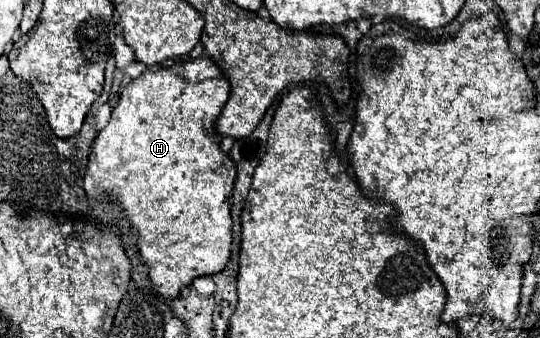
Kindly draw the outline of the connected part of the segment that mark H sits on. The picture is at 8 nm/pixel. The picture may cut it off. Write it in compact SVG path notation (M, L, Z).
M200 56L200 58L190 58L190 60L180 60L174 62L172 66L160 66L160 68L148 68L144 74L140 74L136 80L132 80L120 94L116 108L112 110L110 122L106 124L106 128L102 128L98 132L98 136L94 138L92 144L92 152L90 152L90 162L88 162L88 170L84 176L84 190L90 198L90 204L96 204L94 198L98 198L100 194L106 194L114 200L120 202L122 210L122 218L128 220L130 224L138 226L138 252L144 258L144 262L150 268L150 282L152 288L156 292L160 292L166 298L176 298L182 290L182 286L188 286L194 278L198 276L212 276L216 272L222 272L226 268L226 264L230 262L230 246L232 246L232 216L230 216L230 194L234 192L234 182L236 182L236 166L234 162L230 162L230 156L224 154L220 150L220 142L218 142L218 134L214 130L216 120L226 104L230 96L230 82L224 76L224 72L208 58L208 56Z

